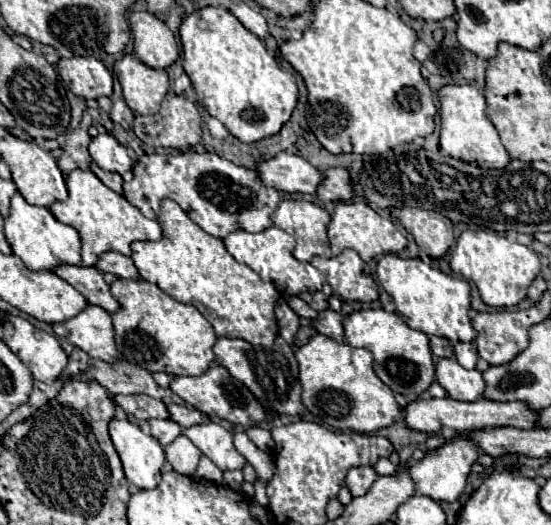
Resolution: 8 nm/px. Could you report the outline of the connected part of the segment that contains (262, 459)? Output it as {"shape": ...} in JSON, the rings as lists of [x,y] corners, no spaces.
{"shape":[[[235,432],[233,434],[233,440],[235,440],[235,446],[237,446],[237,450],[247,458],[247,462],[255,468],[255,472],[257,472],[257,478],[263,482],[263,484],[267,484],[271,478],[273,478],[273,458],[267,454],[267,452],[263,452],[263,450],[259,450],[249,438],[247,438],[247,434],[245,432]]]}

